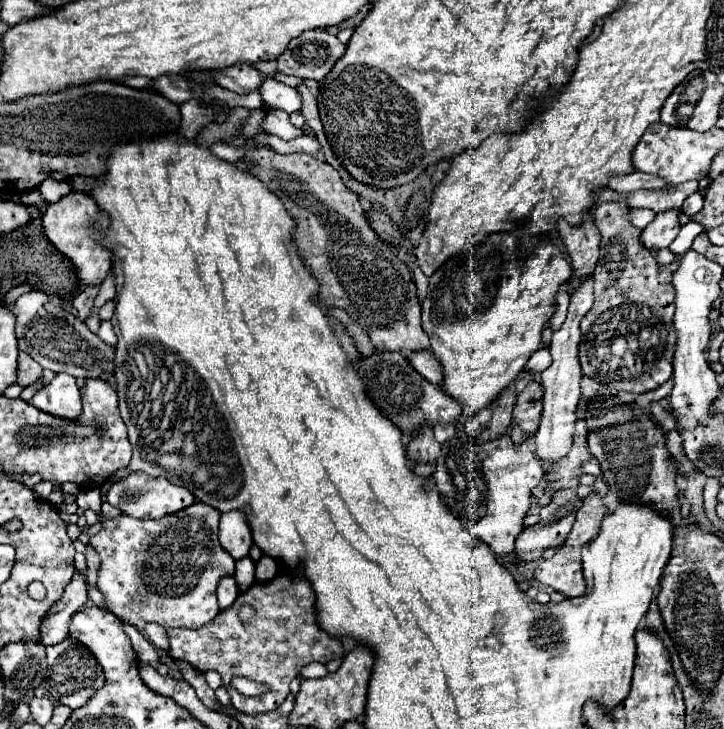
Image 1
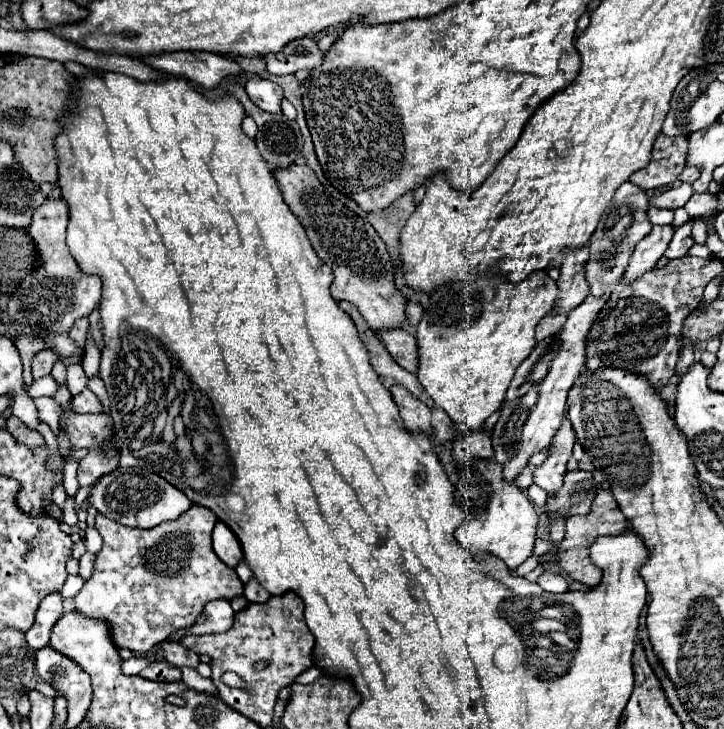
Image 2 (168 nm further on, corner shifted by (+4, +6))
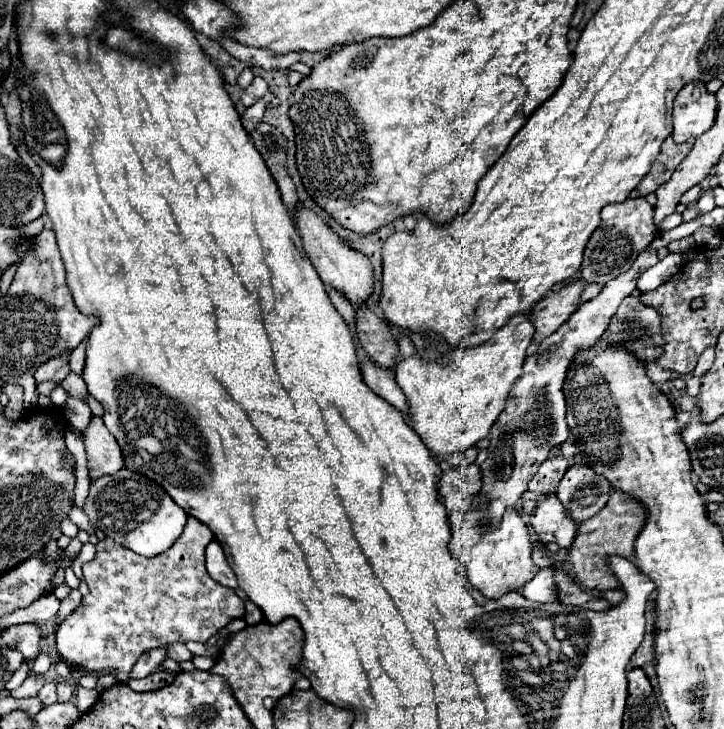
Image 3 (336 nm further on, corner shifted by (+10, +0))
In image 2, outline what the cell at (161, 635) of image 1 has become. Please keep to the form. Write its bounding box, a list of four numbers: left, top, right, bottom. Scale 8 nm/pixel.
[160,643,200,669]

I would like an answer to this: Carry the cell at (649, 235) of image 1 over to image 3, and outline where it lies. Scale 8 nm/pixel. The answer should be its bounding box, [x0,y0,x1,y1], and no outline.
[480,245,660,523]

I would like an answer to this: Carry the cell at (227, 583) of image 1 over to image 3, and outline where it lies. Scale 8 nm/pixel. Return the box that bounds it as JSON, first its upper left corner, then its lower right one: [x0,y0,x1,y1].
[130,647,168,679]

